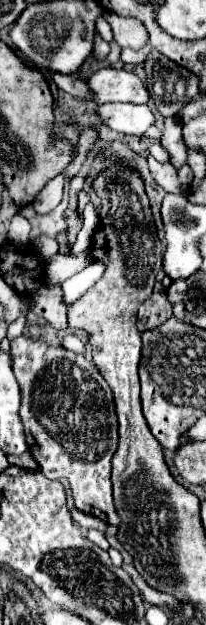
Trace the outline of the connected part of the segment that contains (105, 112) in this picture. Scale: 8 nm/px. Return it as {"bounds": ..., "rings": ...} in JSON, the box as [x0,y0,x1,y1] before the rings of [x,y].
{"bounds":[96,103,154,135],"rings":[[[106,103],[96,107],[96,115],[106,127],[126,135],[144,135],[154,125],[154,113],[148,105]]]}

